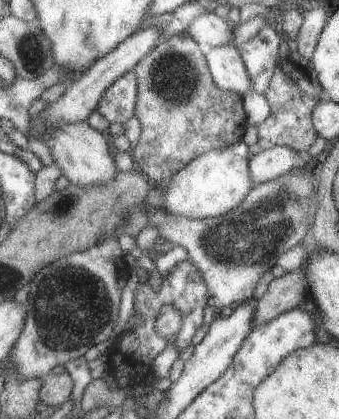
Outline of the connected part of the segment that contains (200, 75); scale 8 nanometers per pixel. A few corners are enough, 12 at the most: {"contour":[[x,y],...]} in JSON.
{"contour":[[186,32],[134,68],[156,186],[243,141],[245,99]]}

